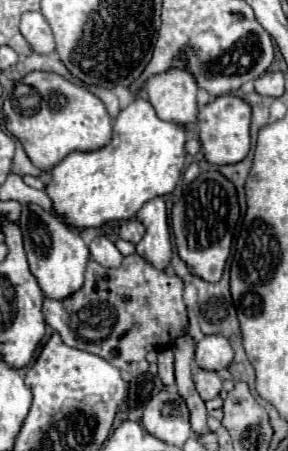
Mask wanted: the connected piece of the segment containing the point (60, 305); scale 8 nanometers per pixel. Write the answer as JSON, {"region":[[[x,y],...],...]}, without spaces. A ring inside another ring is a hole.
{"region":[[[137,254],[125,256],[121,268],[103,268],[89,260],[83,288],[63,300],[45,296],[43,316],[67,346],[97,354],[133,376],[147,372],[145,356],[149,350],[173,344],[187,324],[181,278],[157,272]]]}

